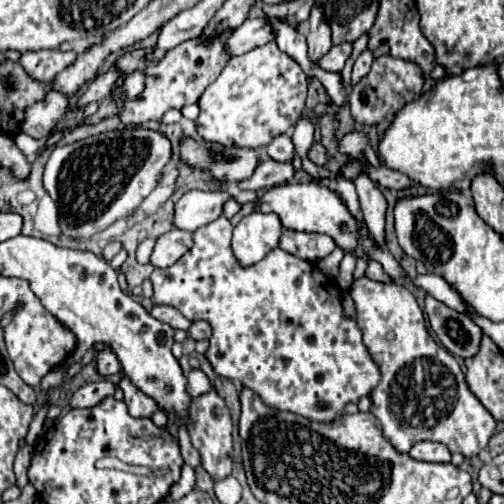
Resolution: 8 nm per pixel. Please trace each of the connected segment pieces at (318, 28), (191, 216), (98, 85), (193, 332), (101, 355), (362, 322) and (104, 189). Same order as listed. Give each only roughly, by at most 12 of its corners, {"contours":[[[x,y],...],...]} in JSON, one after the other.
{"contours":[[[312,6],[308,54],[316,62],[332,42],[324,8]],[[186,192],[174,228],[194,232],[216,220],[226,192]],[[116,68],[88,86],[78,96],[76,108],[100,102],[118,78]],[[204,320],[192,324],[190,338],[202,340],[212,336]],[[110,346],[98,352],[98,372],[104,376],[120,370],[120,360]],[[354,280],[382,372],[370,412],[402,454],[464,458],[496,420],[400,284]],[[114,130],[54,146],[44,188],[86,240],[156,188],[170,140]]]}

